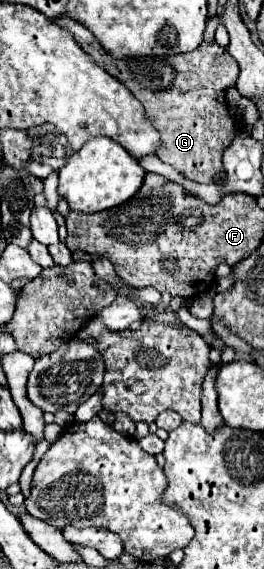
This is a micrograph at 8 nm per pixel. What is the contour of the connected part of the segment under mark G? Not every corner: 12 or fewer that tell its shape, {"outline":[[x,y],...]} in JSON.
{"outline":[[55,20],[143,104],[163,162],[225,178],[239,126],[225,90],[239,66],[219,44],[117,60]]}

